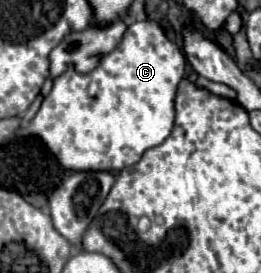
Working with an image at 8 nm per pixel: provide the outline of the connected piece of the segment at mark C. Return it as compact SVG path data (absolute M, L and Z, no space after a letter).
M150 19L130 25L120 45L122 47L108 53L94 71L80 75L70 67L56 77L52 91L44 97L34 119L26 127L20 127L16 135L42 139L58 163L70 171L120 171L138 163L146 149L160 145L174 127L176 85L184 77L186 59L182 51L166 39L162 27Z

